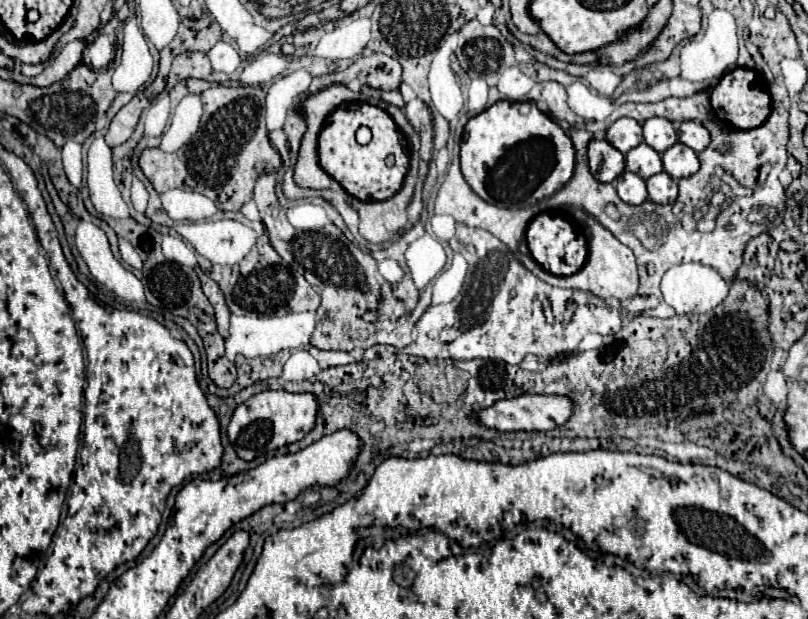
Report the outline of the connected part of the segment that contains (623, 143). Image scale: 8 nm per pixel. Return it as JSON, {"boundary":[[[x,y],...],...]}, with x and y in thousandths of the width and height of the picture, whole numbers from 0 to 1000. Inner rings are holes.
{"boundary":[[[767,191],[752,207],[750,226],[762,242],[775,249],[777,242],[787,239],[795,229],[795,204],[787,194],[782,194],[782,191]]]}

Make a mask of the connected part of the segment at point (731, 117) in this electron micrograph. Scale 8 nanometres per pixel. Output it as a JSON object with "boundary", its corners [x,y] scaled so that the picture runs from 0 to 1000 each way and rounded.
{"boundary":[[[911,110],[901,116],[879,149],[879,168],[889,194],[906,200],[911,210],[928,210],[938,207],[948,197],[953,184],[953,152],[943,129],[943,120],[926,110]]]}

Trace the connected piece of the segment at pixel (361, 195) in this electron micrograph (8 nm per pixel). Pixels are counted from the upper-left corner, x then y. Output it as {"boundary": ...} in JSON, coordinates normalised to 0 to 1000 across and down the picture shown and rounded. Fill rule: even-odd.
{"boundary":[[[446,165],[446,168],[423,168],[418,171],[401,197],[394,220],[394,255],[403,281],[408,281],[433,317],[443,323],[480,323],[488,317],[505,278],[505,226],[488,194],[468,171]],[[446,204],[455,204],[460,226],[453,236],[446,236],[438,223]],[[488,252],[488,268],[478,268],[478,255]]]}

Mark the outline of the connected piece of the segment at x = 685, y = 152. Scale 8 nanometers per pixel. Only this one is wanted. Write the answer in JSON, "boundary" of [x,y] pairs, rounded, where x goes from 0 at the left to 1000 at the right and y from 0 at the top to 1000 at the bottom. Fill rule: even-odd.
{"boundary":[[[834,233],[832,239],[827,239],[819,249],[819,262],[822,262],[822,278],[827,284],[832,284],[834,291],[851,288],[851,284],[861,281],[866,271],[861,246],[847,233]]]}

